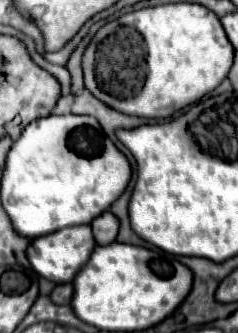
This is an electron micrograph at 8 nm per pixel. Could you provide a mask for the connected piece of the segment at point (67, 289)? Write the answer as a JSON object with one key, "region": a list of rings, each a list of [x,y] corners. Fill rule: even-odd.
{"region":[[[58,284],[50,294],[54,304],[70,304],[72,300],[72,284]]]}

